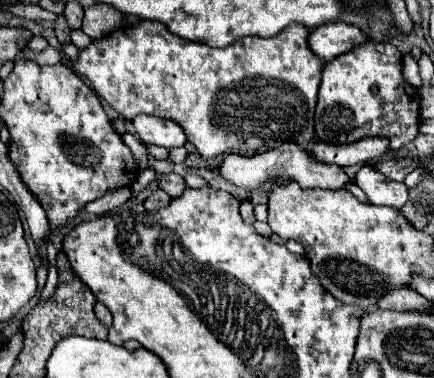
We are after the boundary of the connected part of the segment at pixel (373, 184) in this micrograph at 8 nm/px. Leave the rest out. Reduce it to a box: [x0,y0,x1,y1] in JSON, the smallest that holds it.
[355,166,407,208]

